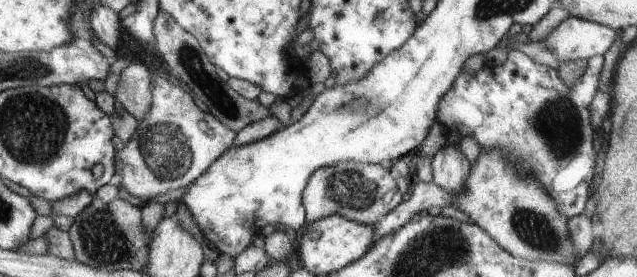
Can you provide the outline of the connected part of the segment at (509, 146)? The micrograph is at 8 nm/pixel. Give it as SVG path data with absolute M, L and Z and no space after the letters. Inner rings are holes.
M510 49L502 65L486 63L476 75L465 69L460 71L452 88L442 97L438 105L437 117L444 123L449 135L450 129L458 129L463 138L465 135L475 137L481 148L498 148L527 174L539 177L544 187L559 205L559 210L566 216L574 217L584 212L584 205L590 199L590 185L594 177L596 151L592 147L594 137L590 123L590 105L600 85L600 73L604 67L604 57L596 55L587 60L588 67L574 85L566 85L558 76L558 71L540 65L521 51Z

